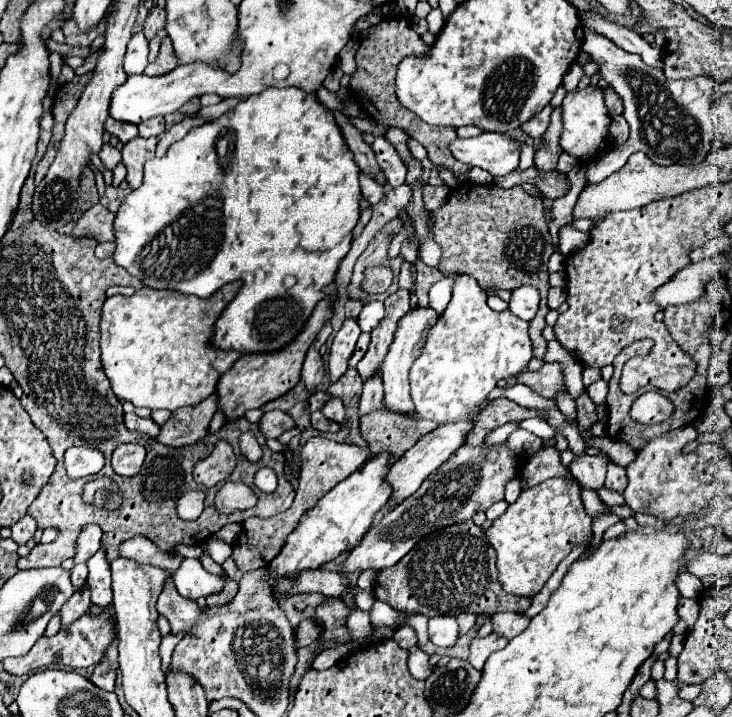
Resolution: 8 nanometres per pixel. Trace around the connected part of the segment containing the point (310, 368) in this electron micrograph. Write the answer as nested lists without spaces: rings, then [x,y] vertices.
[[[326,323],[326,327],[316,335],[312,347],[308,349],[308,355],[306,355],[306,361],[304,361],[304,369],[302,369],[302,381],[306,383],[308,391],[314,391],[324,379],[326,367],[324,367],[324,359],[320,355],[320,347],[328,341],[330,333],[332,333],[332,327]]]

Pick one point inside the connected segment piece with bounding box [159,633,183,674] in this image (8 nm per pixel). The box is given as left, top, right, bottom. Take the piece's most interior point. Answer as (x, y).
(168, 643)

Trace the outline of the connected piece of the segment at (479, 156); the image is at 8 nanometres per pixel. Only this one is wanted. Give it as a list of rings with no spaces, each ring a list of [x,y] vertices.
[[[486,131],[472,139],[456,139],[450,143],[452,155],[472,167],[480,167],[494,177],[512,173],[519,165],[520,143],[508,133]]]

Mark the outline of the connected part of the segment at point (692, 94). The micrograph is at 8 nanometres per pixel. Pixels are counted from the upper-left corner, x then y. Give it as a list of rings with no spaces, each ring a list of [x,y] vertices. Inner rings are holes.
[[[584,29],[582,51],[590,53],[602,71],[602,77],[624,103],[624,119],[630,123],[630,137],[626,143],[618,145],[614,151],[604,151],[586,163],[588,183],[598,183],[612,173],[616,173],[634,151],[644,151],[656,165],[670,163],[702,163],[712,149],[714,123],[710,121],[706,101],[710,99],[716,83],[708,75],[694,79],[666,79],[662,71],[648,67],[638,55],[626,53],[610,39],[596,31]]]

